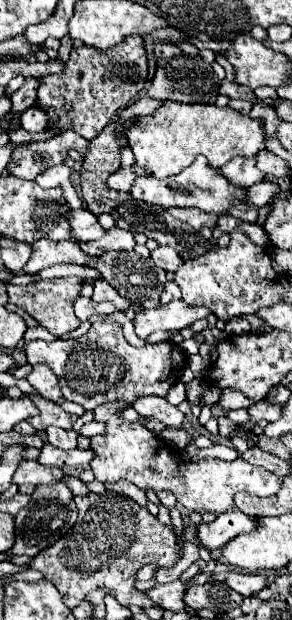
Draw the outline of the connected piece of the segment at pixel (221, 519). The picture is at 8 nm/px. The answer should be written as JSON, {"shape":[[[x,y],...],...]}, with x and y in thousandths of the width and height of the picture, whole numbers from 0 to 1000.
{"shape":[[[801,823],[747,829],[747,835],[726,845],[685,845],[675,850],[675,866],[685,868],[685,877],[699,877],[705,884],[753,884],[781,871],[822,861],[856,861],[877,852],[884,852],[877,832],[849,832],[822,823]]]}

